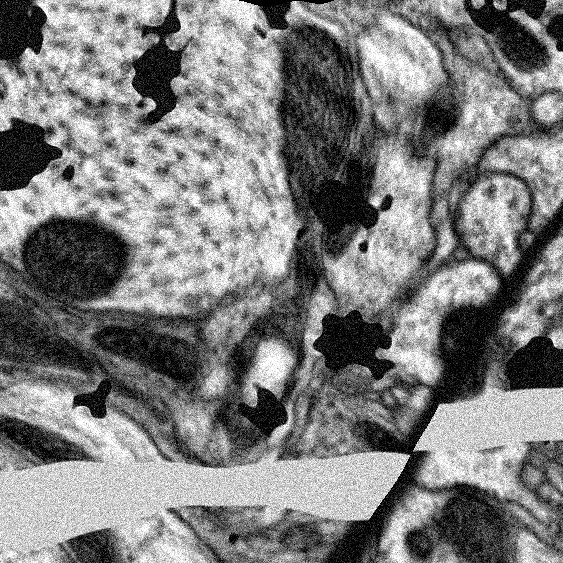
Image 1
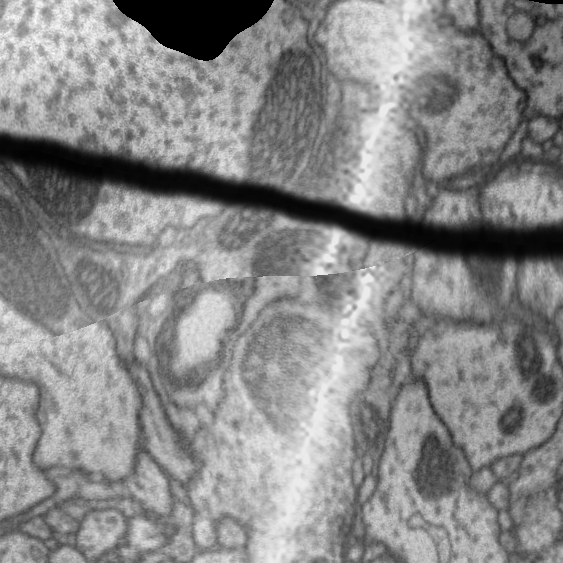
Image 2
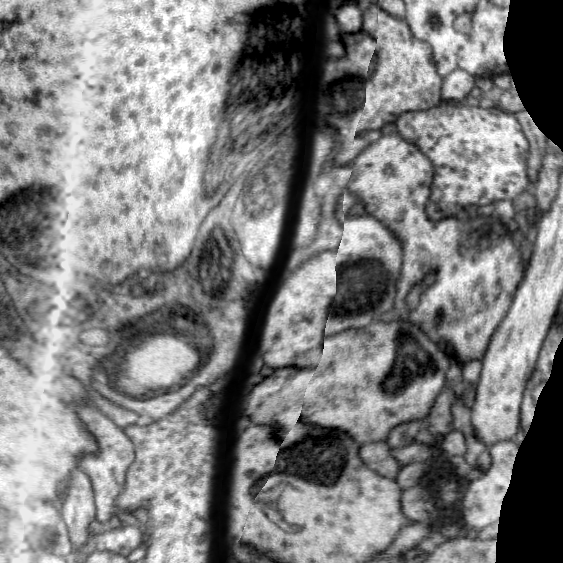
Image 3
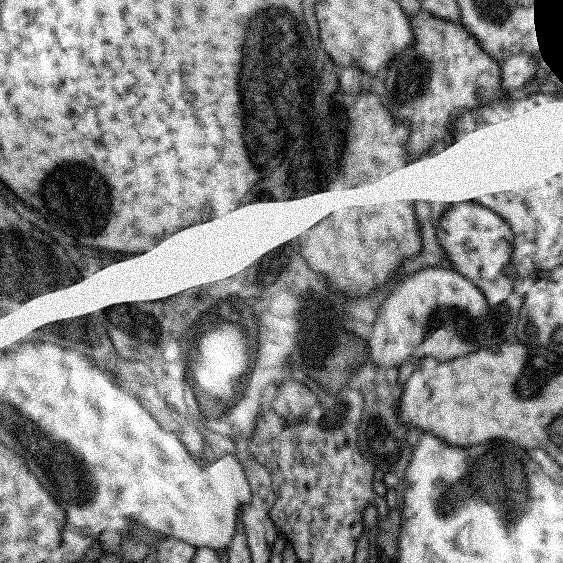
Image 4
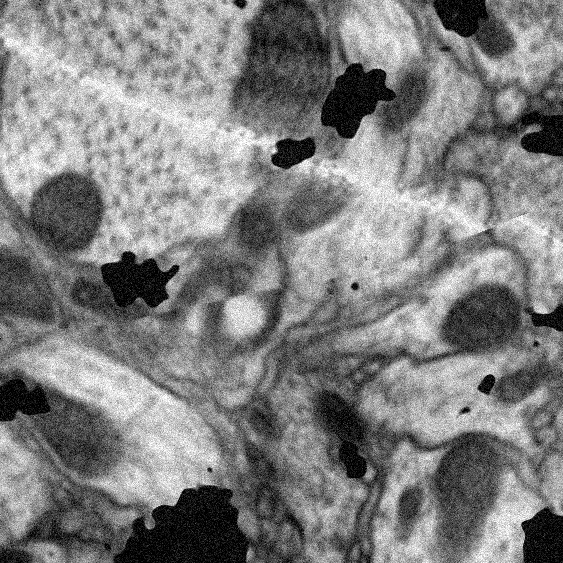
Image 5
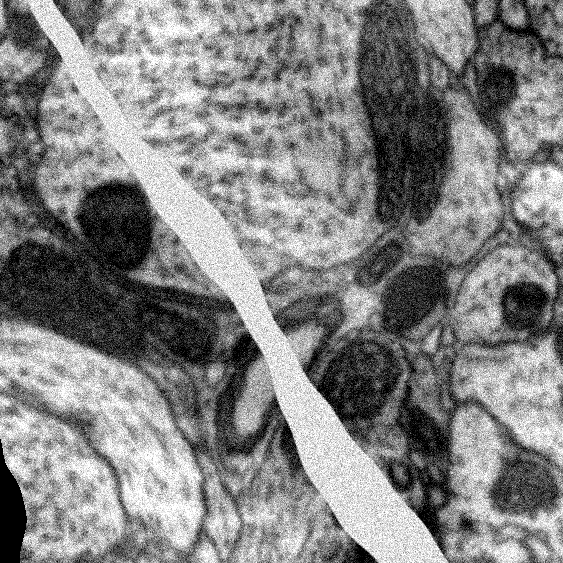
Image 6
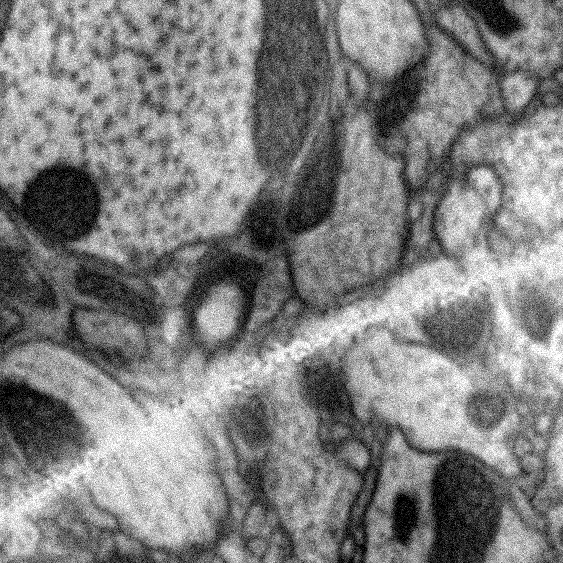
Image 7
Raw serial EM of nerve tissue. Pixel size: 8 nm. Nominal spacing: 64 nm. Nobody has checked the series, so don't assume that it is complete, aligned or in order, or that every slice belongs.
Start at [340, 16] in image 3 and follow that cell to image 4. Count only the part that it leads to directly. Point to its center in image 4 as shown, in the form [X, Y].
[412, 6]

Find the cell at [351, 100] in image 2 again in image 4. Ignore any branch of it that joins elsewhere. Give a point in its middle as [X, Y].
[351, 78]

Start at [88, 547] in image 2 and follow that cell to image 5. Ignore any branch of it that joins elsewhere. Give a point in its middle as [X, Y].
[118, 519]

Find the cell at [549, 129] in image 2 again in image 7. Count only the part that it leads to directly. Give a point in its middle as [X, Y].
[518, 90]

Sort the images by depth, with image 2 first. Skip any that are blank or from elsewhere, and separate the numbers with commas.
2, 6, 3, 4, 1, 5, 7

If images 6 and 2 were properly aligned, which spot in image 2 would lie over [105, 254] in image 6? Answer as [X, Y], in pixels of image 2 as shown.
[53, 201]

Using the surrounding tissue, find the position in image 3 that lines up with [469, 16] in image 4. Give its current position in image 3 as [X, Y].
[414, 27]

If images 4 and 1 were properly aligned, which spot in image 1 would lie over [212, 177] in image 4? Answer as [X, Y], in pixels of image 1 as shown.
[265, 237]

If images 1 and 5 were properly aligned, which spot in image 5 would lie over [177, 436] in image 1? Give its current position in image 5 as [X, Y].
[167, 365]

